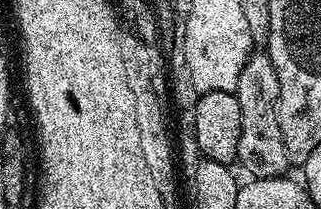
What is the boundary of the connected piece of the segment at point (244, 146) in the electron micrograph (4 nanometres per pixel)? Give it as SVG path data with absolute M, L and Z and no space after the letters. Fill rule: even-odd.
M265 51L252 52L239 76L239 82L234 91L237 103L241 103L241 143L237 143L237 161L248 169L252 178L281 177L288 172L287 165L292 164L291 157L285 147L285 135L281 133L279 122L279 96L281 82L277 79L277 67L273 67L273 59Z

